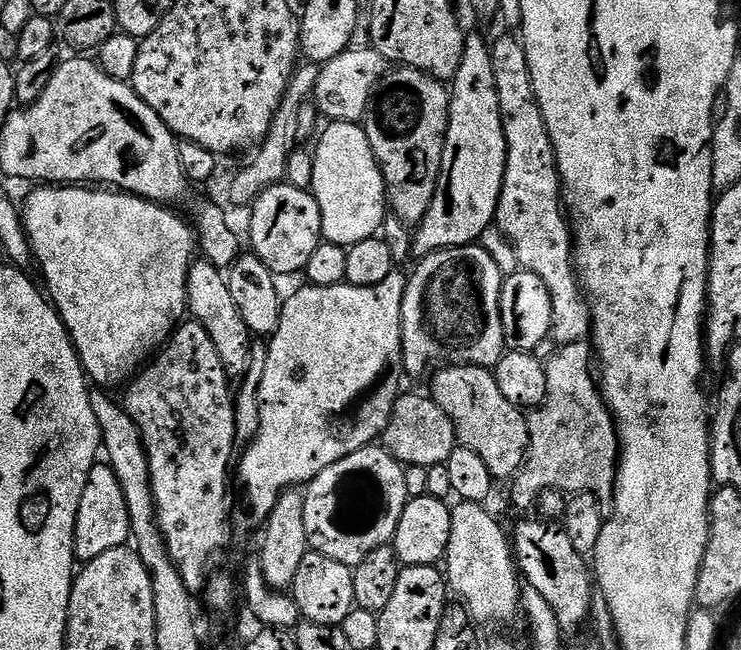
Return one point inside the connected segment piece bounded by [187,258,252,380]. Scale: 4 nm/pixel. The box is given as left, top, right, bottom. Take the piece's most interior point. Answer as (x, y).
(209, 299)

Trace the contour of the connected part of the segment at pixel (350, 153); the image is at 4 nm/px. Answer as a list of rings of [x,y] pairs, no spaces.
[[[341,120],[329,123],[314,147],[314,178],[311,193],[322,214],[322,236],[327,243],[351,248],[358,242],[373,239],[383,229],[389,211],[382,170],[370,150],[363,127]]]

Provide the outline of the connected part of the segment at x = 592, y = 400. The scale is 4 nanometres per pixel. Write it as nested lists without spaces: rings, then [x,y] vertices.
[[[587,339],[579,340],[573,344],[566,344],[555,349],[557,352],[546,360],[546,398],[537,408],[531,409],[527,413],[528,429],[530,430],[531,448],[528,449],[528,458],[525,460],[520,473],[511,481],[512,500],[520,508],[528,508],[547,488],[557,488],[565,494],[575,494],[580,492],[592,492],[596,497],[611,497],[616,486],[616,470],[620,466],[620,436],[616,433],[616,421],[612,419],[612,411],[608,408],[608,404],[604,401],[604,393],[600,390],[597,377],[594,375],[594,348]]]

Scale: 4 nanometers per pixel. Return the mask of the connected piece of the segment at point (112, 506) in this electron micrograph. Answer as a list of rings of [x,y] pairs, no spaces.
[[[97,462],[86,478],[86,490],[82,490],[82,502],[78,502],[78,518],[74,526],[74,554],[77,561],[87,562],[106,554],[106,550],[123,548],[132,535],[130,514],[122,486],[107,463]]]

